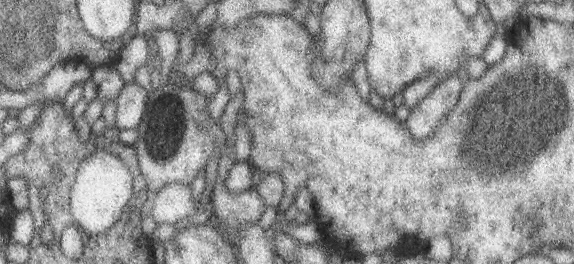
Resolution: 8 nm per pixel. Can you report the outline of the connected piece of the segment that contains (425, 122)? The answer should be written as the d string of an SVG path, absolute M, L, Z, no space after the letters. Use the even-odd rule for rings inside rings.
M452 74L438 82L428 96L409 108L403 124L412 137L422 139L430 135L440 119L456 103L463 82L456 74Z

